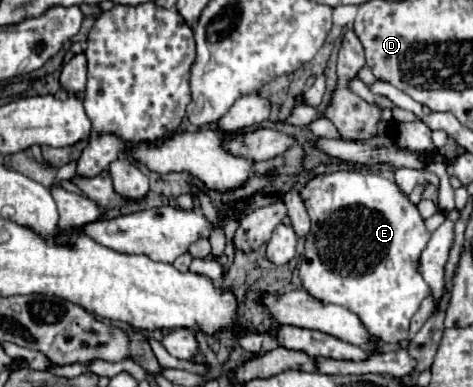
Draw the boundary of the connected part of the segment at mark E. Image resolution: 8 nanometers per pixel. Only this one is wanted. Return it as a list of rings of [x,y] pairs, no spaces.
[[[334,172],[314,176],[302,190],[306,210],[312,218],[310,234],[306,236],[306,252],[302,260],[302,286],[324,304],[338,304],[358,314],[368,332],[382,342],[402,342],[408,338],[408,326],[418,312],[420,302],[430,294],[428,284],[416,272],[418,256],[430,240],[430,232],[418,214],[416,204],[396,186],[374,172]]]

